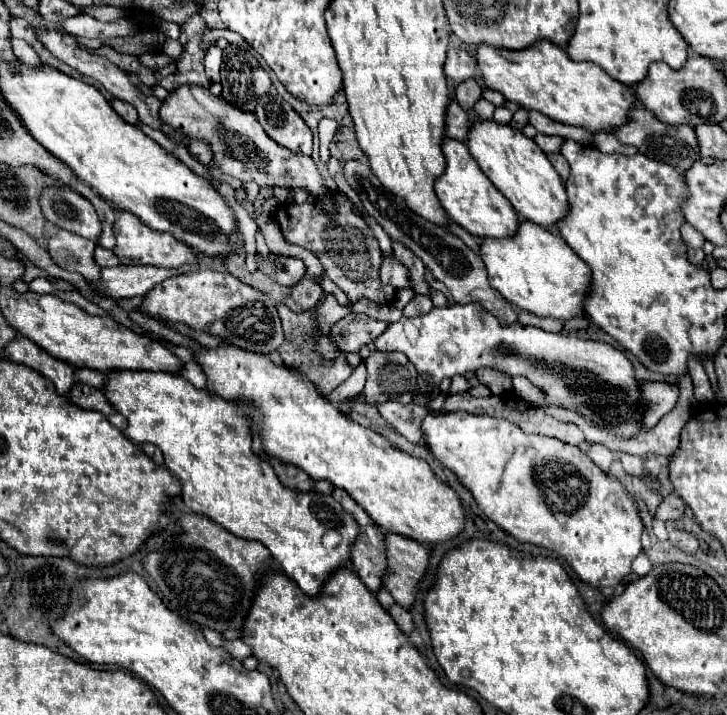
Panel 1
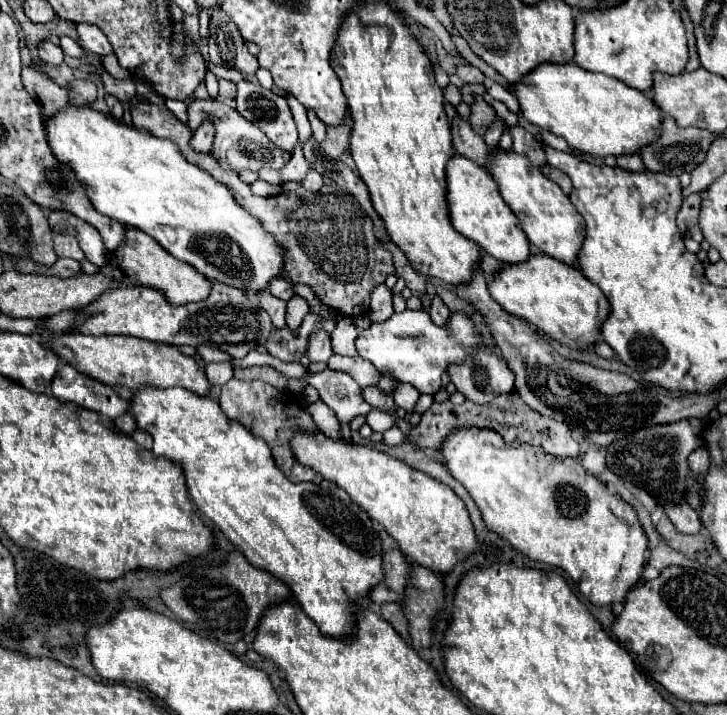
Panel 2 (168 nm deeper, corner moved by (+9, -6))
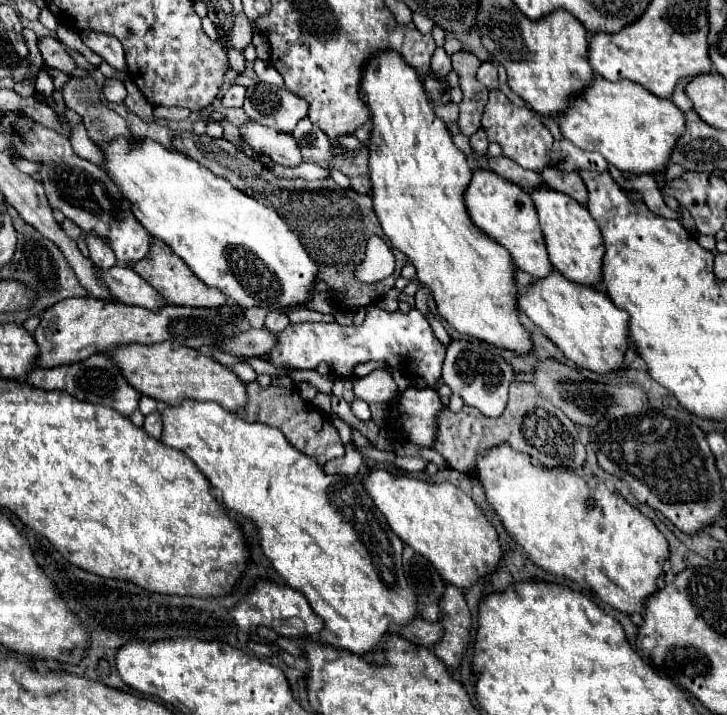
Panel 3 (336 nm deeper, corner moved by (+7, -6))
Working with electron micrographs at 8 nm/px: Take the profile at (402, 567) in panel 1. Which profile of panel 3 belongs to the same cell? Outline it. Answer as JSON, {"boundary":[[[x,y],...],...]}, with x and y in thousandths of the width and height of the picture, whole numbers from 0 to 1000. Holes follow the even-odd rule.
{"boundary":[[[616,817],[605,850],[608,850],[605,873],[611,876],[611,892],[597,906],[597,915],[613,931],[630,934],[646,901],[646,881],[649,881],[649,862],[641,848],[638,828]]]}

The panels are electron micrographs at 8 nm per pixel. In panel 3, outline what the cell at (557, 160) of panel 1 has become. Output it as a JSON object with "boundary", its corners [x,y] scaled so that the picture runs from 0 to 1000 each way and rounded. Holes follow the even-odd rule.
{"boundary":[[[748,235],[746,238],[748,255],[757,266],[768,266],[773,271],[781,271],[798,285],[809,283],[809,266],[803,252],[792,241],[762,241],[762,235]]]}

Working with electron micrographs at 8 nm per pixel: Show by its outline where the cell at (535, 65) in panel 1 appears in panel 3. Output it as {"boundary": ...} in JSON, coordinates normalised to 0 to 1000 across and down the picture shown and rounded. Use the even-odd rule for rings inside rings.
{"boundary":[[[820,106],[817,117],[801,134],[795,134],[795,140],[787,140],[779,157],[779,162],[773,159],[768,165],[776,193],[801,210],[825,213],[842,232],[864,243],[911,243],[922,227],[922,215],[930,204],[930,196],[941,187],[944,179],[941,157],[924,140],[905,137],[897,129],[889,129],[889,123],[883,123],[880,117],[864,112],[839,115],[828,106]]]}

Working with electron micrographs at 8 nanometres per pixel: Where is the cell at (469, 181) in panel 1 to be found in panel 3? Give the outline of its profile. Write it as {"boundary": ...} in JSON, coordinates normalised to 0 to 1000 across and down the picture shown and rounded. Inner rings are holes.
{"boundary":[[[652,238],[649,255],[641,266],[641,288],[649,310],[666,322],[674,333],[688,338],[707,361],[713,378],[732,383],[735,389],[751,389],[762,375],[754,364],[751,338],[740,310],[740,299],[729,271],[713,257],[688,249],[674,238]]]}

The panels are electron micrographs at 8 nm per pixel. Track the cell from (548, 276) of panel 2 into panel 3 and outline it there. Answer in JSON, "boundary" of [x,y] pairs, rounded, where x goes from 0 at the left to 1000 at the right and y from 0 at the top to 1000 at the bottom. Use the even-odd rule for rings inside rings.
{"boundary":[[[762,378],[754,389],[737,392],[726,408],[713,417],[713,431],[743,456],[792,512],[820,523],[850,520],[858,515],[858,498],[867,487],[867,442],[847,431],[831,408],[790,397]]]}

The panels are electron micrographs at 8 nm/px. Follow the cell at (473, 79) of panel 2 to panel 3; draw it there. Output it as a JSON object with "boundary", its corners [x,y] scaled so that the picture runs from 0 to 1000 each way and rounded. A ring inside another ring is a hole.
{"boundary":[[[666,87],[660,95],[657,95],[657,112],[663,117],[669,117],[669,123],[685,123],[685,98],[677,87]]]}

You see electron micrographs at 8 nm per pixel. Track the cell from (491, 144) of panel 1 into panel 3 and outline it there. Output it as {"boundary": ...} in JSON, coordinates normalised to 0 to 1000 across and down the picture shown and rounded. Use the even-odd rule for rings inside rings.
{"boundary":[[[740,263],[732,269],[732,280],[740,294],[743,316],[751,333],[751,347],[759,372],[781,392],[801,400],[820,400],[828,394],[828,361],[831,361],[831,336],[823,313],[812,302],[809,291],[795,285],[790,277],[762,269],[757,263]]]}

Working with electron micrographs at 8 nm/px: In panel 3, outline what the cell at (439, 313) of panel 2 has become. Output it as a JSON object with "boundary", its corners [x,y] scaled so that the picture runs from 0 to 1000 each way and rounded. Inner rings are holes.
{"boundary":[[[624,476],[613,490],[608,531],[613,540],[619,540],[622,551],[630,551],[638,559],[641,568],[660,573],[671,585],[682,585],[699,565],[699,540],[707,531],[707,520],[691,498],[674,492],[671,487],[638,476]]]}

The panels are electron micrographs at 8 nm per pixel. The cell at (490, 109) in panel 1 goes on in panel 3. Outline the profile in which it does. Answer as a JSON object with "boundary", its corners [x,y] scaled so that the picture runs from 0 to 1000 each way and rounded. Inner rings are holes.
{"boundary":[[[619,143],[612,148],[597,151],[601,164],[608,166],[613,173],[624,172],[631,164],[631,150],[627,144]]]}

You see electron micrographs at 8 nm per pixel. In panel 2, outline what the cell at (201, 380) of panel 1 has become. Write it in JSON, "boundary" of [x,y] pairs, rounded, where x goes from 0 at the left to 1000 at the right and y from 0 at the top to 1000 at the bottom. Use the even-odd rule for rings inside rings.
{"boundary":[[[303,506],[303,509],[286,509],[286,534],[292,543],[303,543],[308,534],[319,531],[322,517],[314,506]]]}

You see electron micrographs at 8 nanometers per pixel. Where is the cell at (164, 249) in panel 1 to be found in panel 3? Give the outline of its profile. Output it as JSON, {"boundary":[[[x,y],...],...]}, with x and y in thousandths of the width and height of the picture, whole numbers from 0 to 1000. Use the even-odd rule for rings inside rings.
{"boundary":[[[212,336],[212,347],[206,347],[206,358],[201,358],[201,364],[195,364],[195,369],[179,369],[179,375],[187,378],[201,394],[206,394],[220,414],[226,414],[234,425],[242,425],[242,428],[303,431],[314,420],[297,403],[286,403],[283,397],[278,397],[278,392],[272,392],[272,386],[267,386],[267,380],[261,380],[256,366],[248,358],[242,358],[231,341],[223,341],[220,336]]]}

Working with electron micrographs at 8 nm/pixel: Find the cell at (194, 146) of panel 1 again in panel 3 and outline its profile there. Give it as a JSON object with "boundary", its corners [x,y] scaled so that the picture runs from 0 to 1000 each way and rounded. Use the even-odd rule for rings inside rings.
{"boundary":[[[319,120],[308,134],[305,134],[305,145],[311,148],[311,151],[330,151],[333,148],[333,143],[336,143],[336,134],[338,134],[338,123],[336,120]]]}

